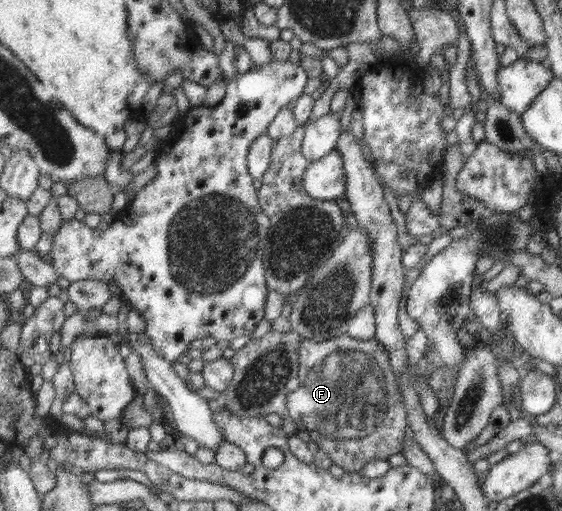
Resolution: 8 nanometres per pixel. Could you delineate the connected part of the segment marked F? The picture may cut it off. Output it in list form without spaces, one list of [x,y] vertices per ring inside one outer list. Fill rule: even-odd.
[[[340,334],[336,338],[329,338],[328,340],[318,342],[317,340],[301,338],[300,346],[297,348],[297,375],[301,375],[301,384],[295,391],[288,393],[288,407],[285,416],[291,418],[297,430],[308,431],[309,440],[307,448],[314,456],[318,454],[321,449],[328,457],[331,458],[332,463],[344,469],[346,473],[359,472],[360,469],[368,462],[374,459],[387,460],[391,455],[402,453],[402,445],[407,441],[414,441],[413,432],[407,423],[407,410],[403,406],[402,395],[398,389],[398,379],[393,373],[392,367],[388,362],[388,353],[386,349],[375,339],[367,339],[361,341],[360,339],[353,339],[347,334]]]

